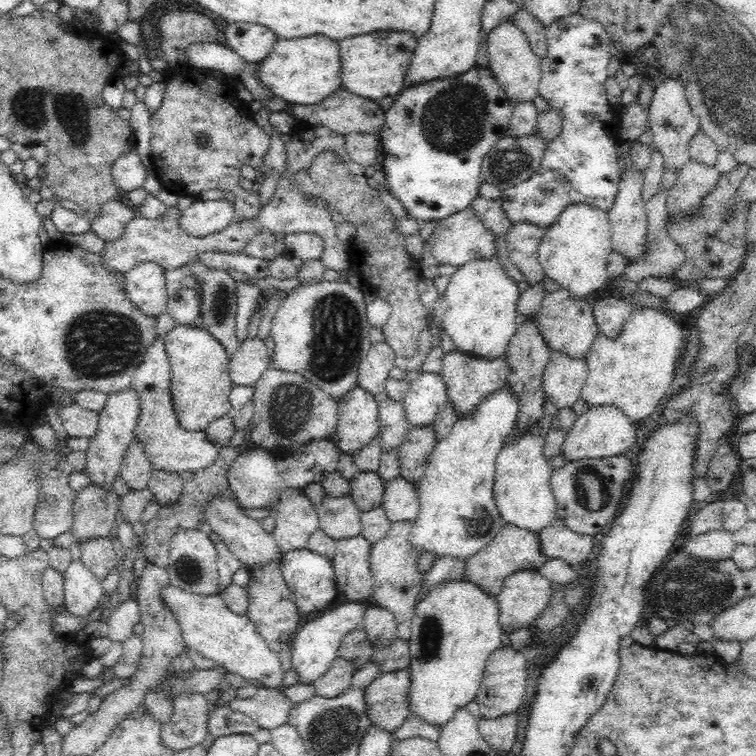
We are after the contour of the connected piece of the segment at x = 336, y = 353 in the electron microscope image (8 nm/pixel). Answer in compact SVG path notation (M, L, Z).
M323 280L317 283L300 283L279 302L278 310L271 322L271 335L274 338L272 366L297 372L308 381L319 386L332 398L338 400L345 392L350 392L358 385L358 370L360 361L369 353L371 347L368 330L367 305L364 297L365 289L356 288L348 281Z

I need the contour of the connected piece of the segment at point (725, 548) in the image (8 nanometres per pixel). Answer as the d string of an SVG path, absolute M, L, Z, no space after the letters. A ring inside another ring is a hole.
M722 527L697 535L687 535L680 550L698 559L720 560L730 558L735 548L734 535Z

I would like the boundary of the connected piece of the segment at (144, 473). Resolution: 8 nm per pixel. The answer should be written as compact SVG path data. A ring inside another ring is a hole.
M135 439L124 455L119 475L130 489L146 487L152 476L152 461L144 450L142 442Z

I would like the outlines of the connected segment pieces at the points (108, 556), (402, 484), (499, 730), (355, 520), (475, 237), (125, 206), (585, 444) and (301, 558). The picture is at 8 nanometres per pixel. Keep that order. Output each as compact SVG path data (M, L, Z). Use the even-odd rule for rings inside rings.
M109 536L88 537L81 544L81 559L100 580L117 565L116 550Z
M397 476L385 482L383 503L390 522L399 520L415 520L420 512L420 499L417 495L416 483Z
M511 713L496 719L481 719L478 722L480 734L499 753L507 753L516 744L518 716Z
M350 493L342 496L326 495L316 510L319 527L336 540L362 532L362 511Z
M466 208L440 221L435 232L428 239L428 243L431 246L431 253L439 264L460 266L467 260L496 256L495 239L496 236L490 233L476 216L472 215L472 209Z
M124 196L103 205L101 214L92 218L92 231L106 242L120 239L127 225L138 217L136 208L125 201Z
M590 405L586 412L577 416L574 426L570 428L562 446L562 454L568 461L584 457L616 456L636 446L636 431L637 423L616 405Z
M299 548L283 552L279 564L285 583L292 591L294 601L300 614L325 611L332 606L338 596L338 587L334 563L330 557L312 552L312 549Z

